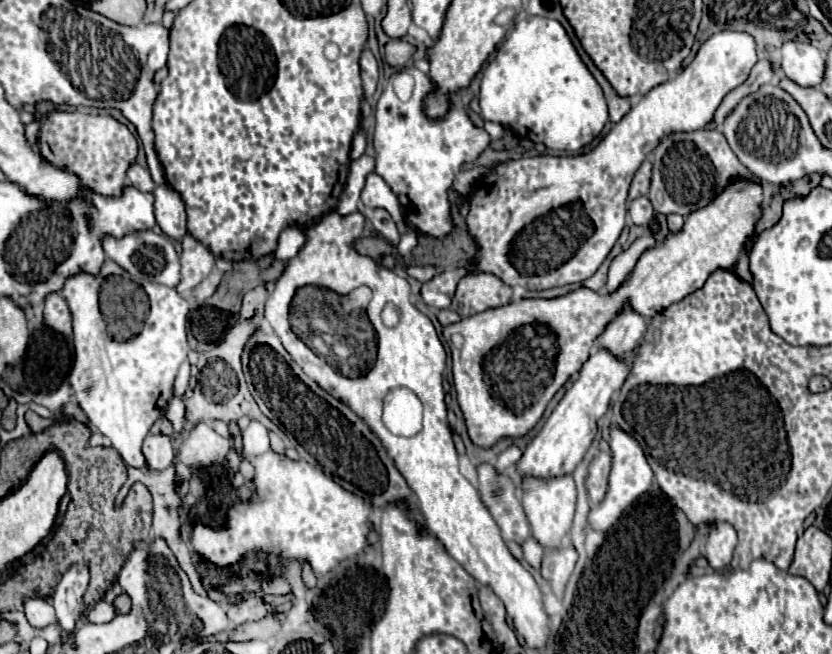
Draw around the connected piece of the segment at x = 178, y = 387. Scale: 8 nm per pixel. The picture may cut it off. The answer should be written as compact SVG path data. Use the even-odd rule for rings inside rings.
M184 361L182 367L180 367L180 371L178 371L178 375L176 375L176 381L174 381L174 393L178 397L182 397L184 391L188 389L188 377L190 377L190 363Z

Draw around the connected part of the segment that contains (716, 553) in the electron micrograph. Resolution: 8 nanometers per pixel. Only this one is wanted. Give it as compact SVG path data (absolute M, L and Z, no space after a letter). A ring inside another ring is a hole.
M716 521L710 525L710 535L706 541L706 559L714 571L722 571L730 565L736 541L736 531L730 523Z

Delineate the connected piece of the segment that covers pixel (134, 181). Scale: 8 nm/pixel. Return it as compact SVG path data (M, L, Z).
M138 163L130 165L130 169L126 171L126 177L128 177L128 183L140 191L154 191L154 181L152 181L148 169L140 167Z

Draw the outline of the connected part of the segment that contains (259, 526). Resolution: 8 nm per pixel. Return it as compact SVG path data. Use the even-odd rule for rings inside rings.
M266 451L256 461L256 489L258 489L258 503L240 503L236 501L228 511L228 527L226 529L212 529L206 525L196 525L190 533L190 543L194 545L194 551L202 555L208 561L214 561L218 567L228 567L240 563L240 559L246 553L264 551L268 557L280 555L278 561L284 561L286 557L296 557L300 561L310 561L316 575L324 575L332 571L340 561L360 555L366 549L366 533L370 529L368 513L370 505L356 497L354 493L348 493L338 483L334 483L330 477L326 477L322 471L314 469L306 461L292 461L284 455L278 455L274 451Z

